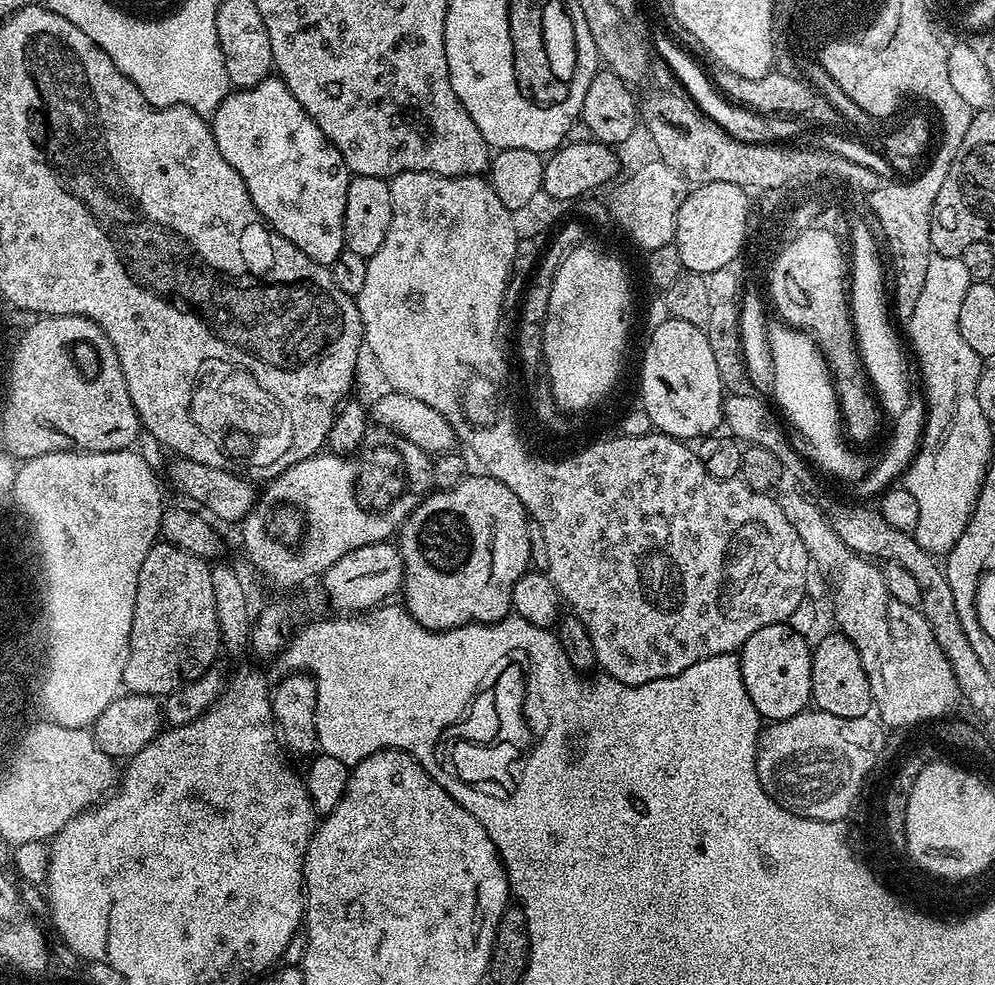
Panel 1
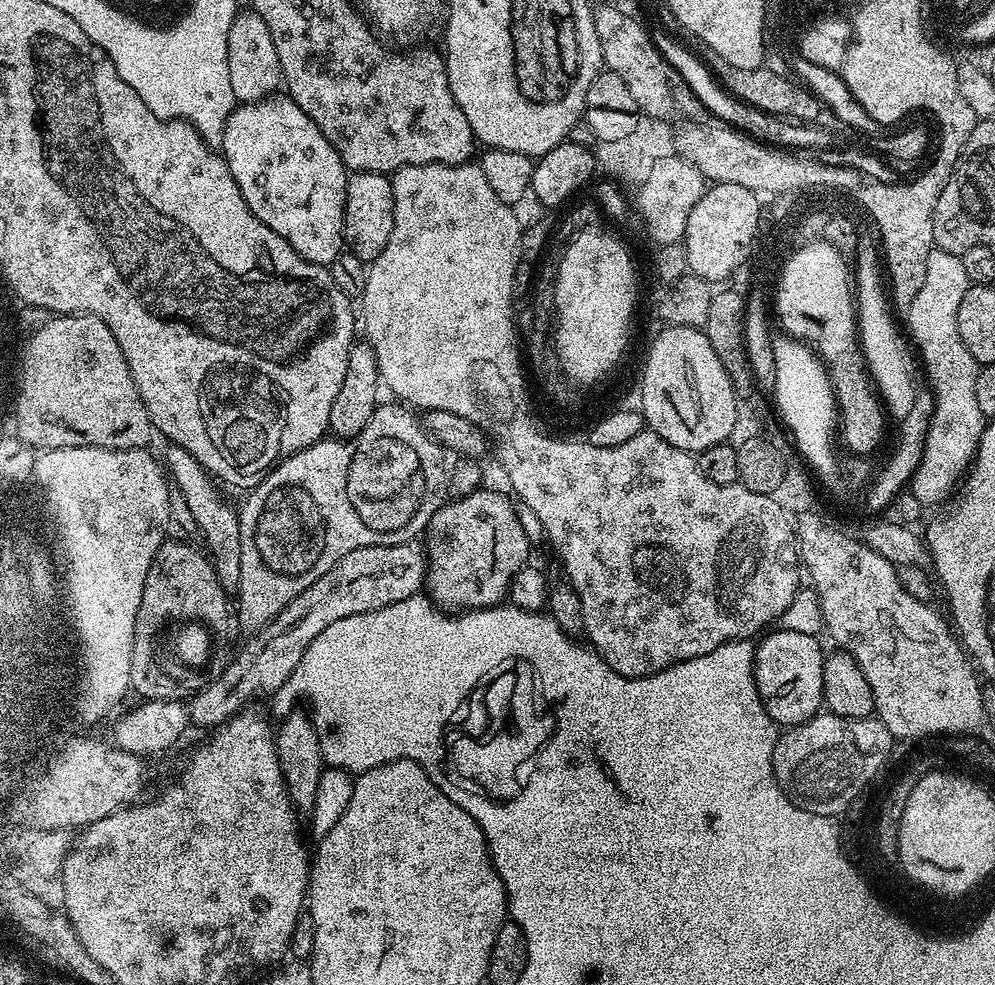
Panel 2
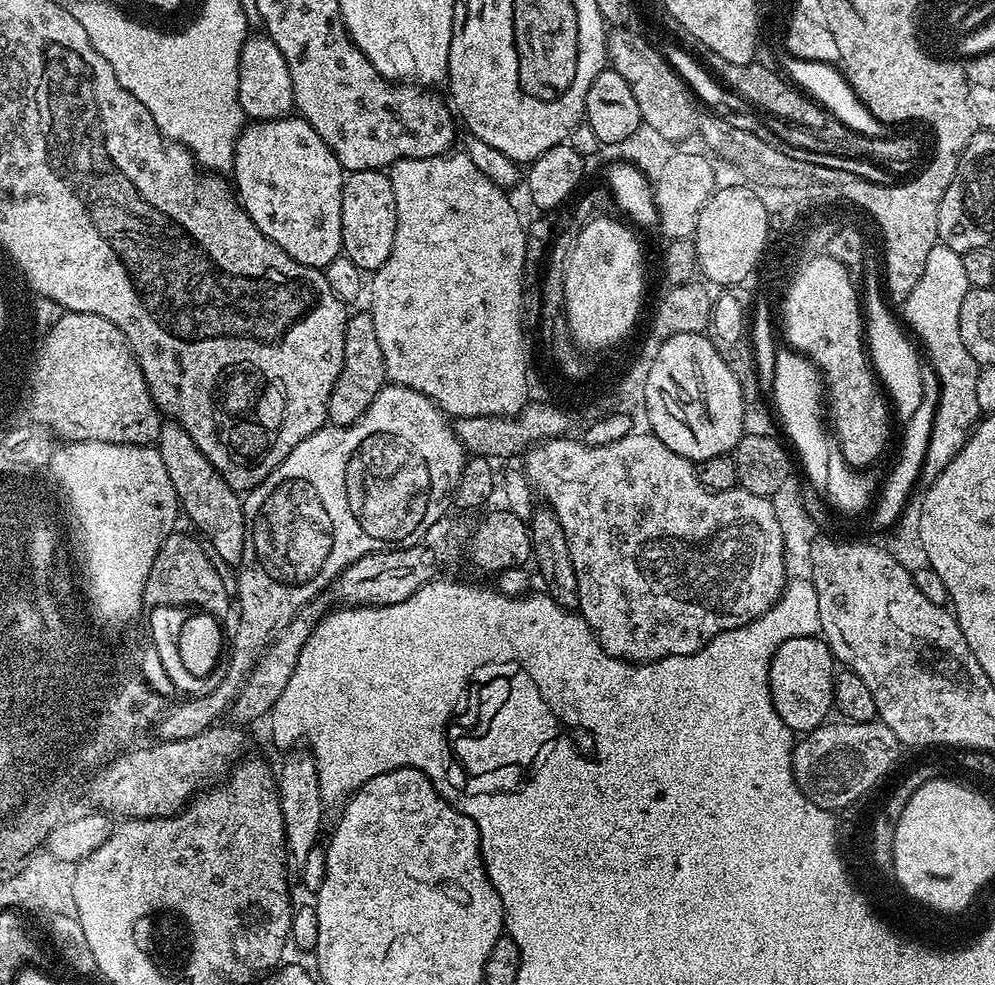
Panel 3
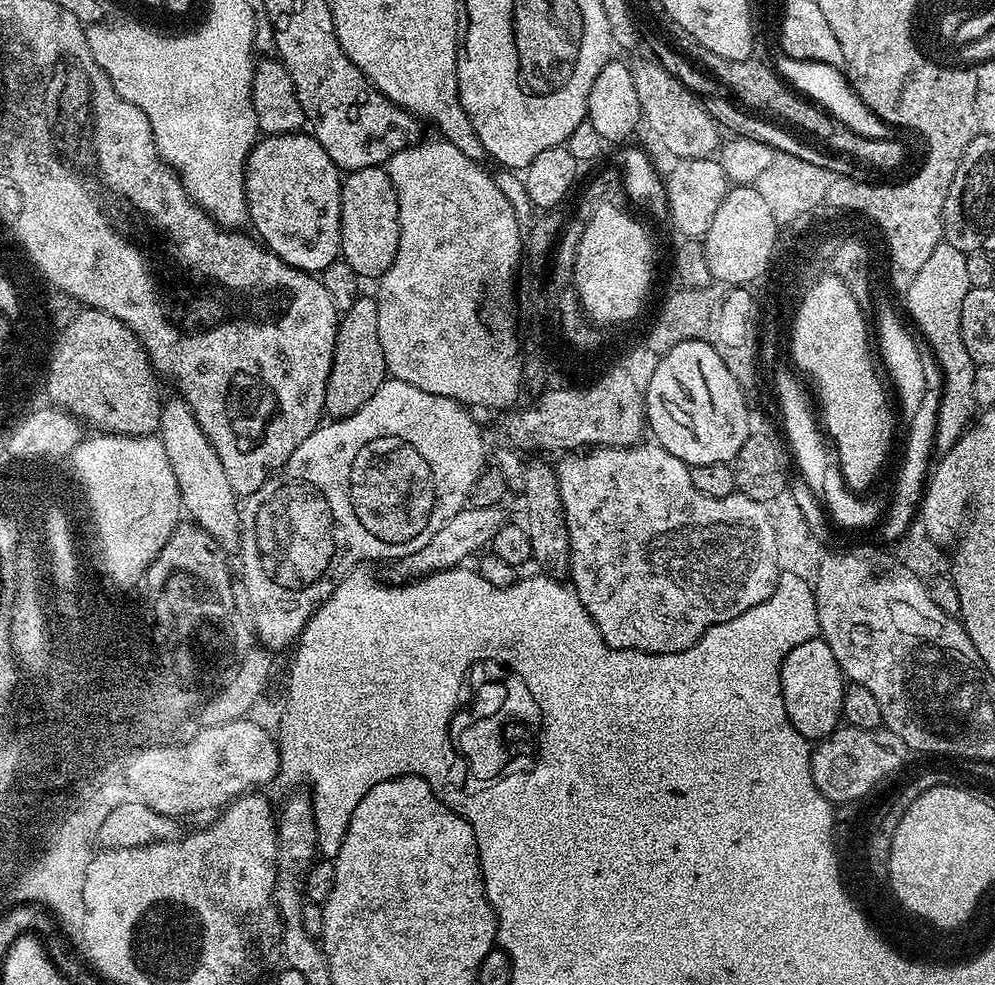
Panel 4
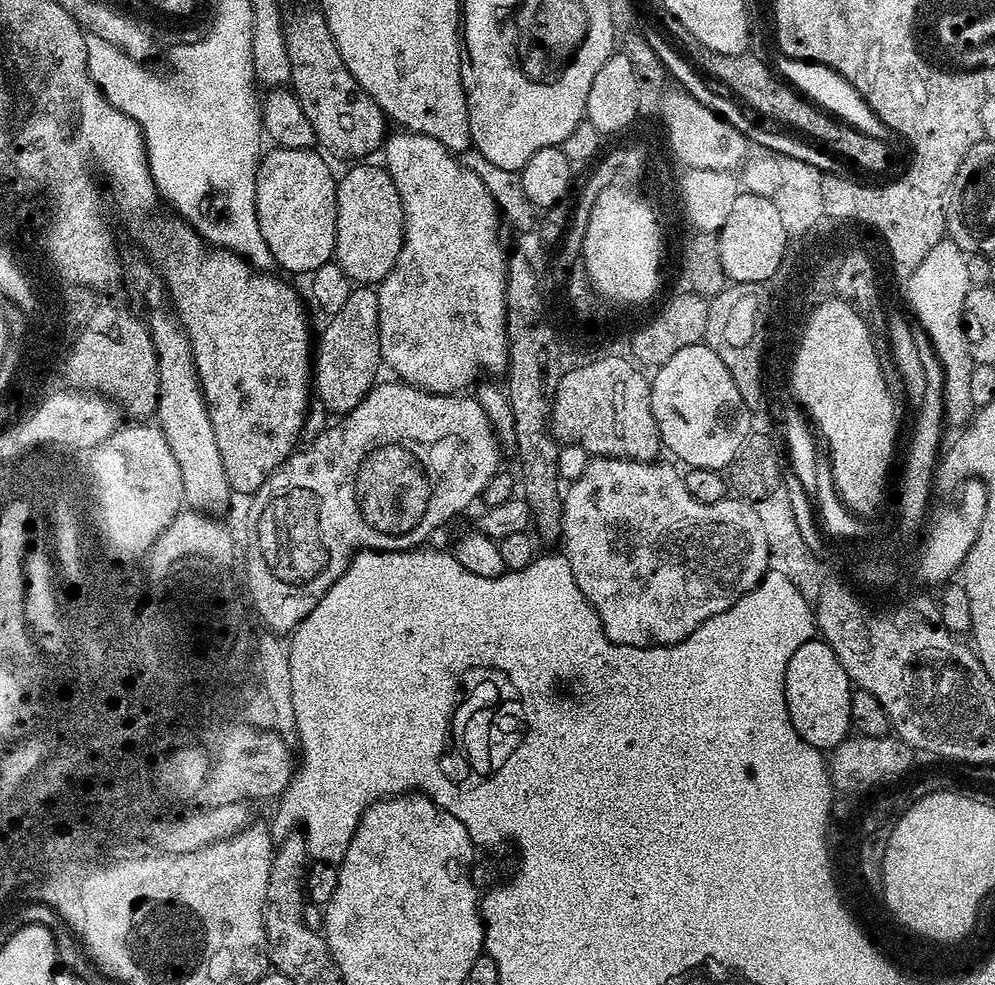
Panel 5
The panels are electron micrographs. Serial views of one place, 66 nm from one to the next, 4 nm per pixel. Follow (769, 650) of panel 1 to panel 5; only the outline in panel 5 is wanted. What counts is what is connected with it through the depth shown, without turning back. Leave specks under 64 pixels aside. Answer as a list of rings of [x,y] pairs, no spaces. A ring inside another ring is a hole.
[[[823,639],[808,640],[790,658],[786,666],[786,682],[784,693],[788,703],[790,722],[794,722],[794,730],[810,742],[810,746],[821,750],[831,750],[847,740],[853,731],[852,726],[852,679],[842,670],[842,662],[834,654],[834,650]]]

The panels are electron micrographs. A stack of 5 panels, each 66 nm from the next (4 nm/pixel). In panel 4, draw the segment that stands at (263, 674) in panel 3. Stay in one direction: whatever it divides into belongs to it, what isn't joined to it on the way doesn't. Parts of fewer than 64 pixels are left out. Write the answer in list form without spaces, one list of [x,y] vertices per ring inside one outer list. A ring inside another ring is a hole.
[[[465,506],[462,510],[458,510],[458,514],[454,514],[454,518],[450,518],[446,526],[442,526],[442,530],[438,530],[438,534],[434,534],[434,538],[430,538],[430,542],[426,542],[422,550],[395,561],[397,581],[407,582],[413,578],[428,576],[432,572],[441,572],[446,568],[463,565],[467,561],[464,560],[467,556],[474,555],[475,557],[477,553],[491,545],[494,534],[506,523],[504,510],[500,506],[486,506],[485,508]]]

